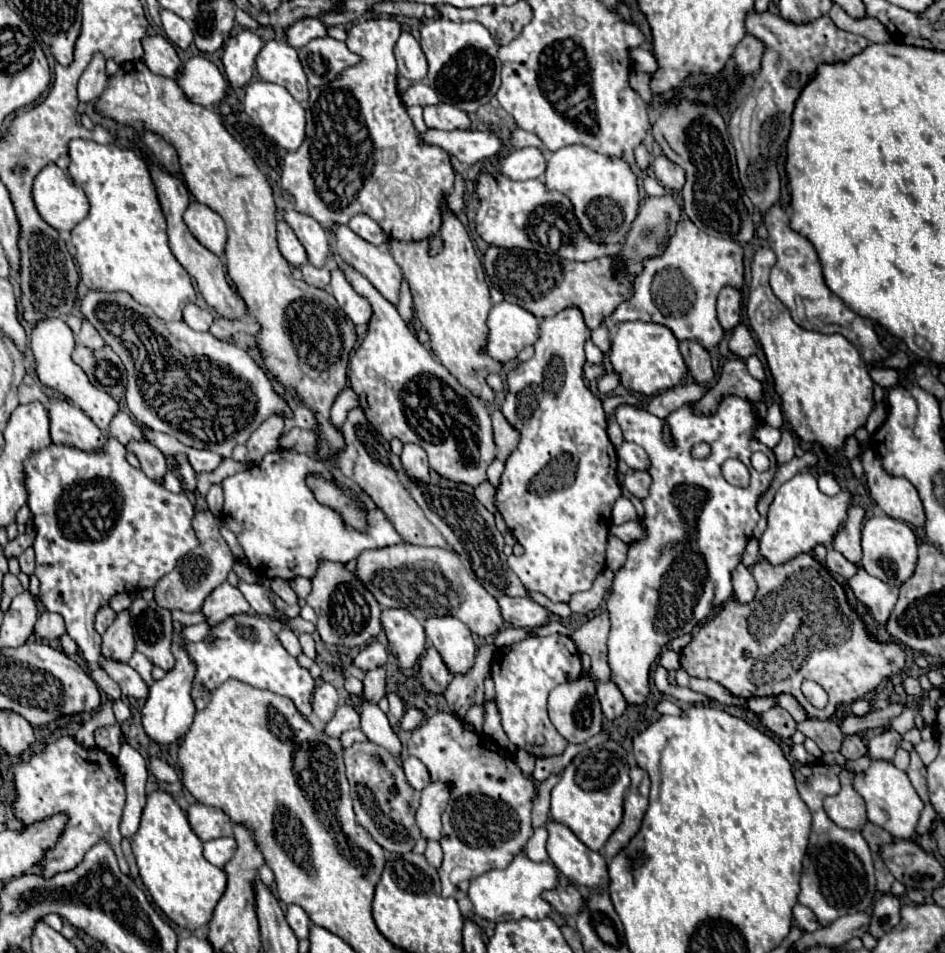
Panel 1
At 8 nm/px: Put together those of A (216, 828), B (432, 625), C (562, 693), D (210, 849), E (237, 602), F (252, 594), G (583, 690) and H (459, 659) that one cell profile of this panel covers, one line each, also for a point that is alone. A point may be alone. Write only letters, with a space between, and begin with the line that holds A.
A
B H
C G
D
E
F

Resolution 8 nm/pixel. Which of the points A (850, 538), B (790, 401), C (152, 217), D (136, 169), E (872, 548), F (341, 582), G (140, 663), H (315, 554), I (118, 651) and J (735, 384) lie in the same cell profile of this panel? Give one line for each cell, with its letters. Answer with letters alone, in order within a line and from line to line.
A
B
C D
E
F
G
H
I
J

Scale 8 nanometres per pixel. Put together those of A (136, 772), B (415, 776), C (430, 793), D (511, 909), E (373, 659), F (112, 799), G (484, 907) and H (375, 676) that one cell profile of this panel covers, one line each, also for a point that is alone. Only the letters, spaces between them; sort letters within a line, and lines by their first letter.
A
B
C
D G
E
F
H

